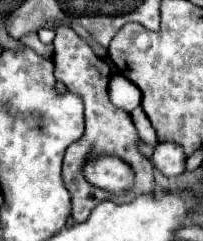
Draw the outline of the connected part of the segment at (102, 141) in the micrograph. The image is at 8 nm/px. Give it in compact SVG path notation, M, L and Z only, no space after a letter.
M61 24L55 28L57 36L53 40L53 64L55 64L55 78L61 80L67 90L79 94L83 98L85 104L85 134L81 136L81 140L73 142L67 148L65 160L63 160L63 180L67 190L71 192L71 204L73 204L73 212L71 216L75 218L75 222L85 222L91 214L91 210L103 202L103 200L111 200L111 202L125 202L125 196L111 196L109 192L101 190L101 188L93 188L89 182L85 182L81 166L99 154L115 154L123 160L127 160L127 164L133 166L135 170L135 186L131 192L135 194L151 194L155 190L155 178L153 178L153 164L149 162L149 158L145 158L139 152L139 134L137 128L131 120L131 116L125 110L119 110L117 106L111 104L109 96L107 96L107 86L111 80L111 68L105 60L101 60L99 56L95 56L95 52L91 50L91 46L79 38L69 26Z

